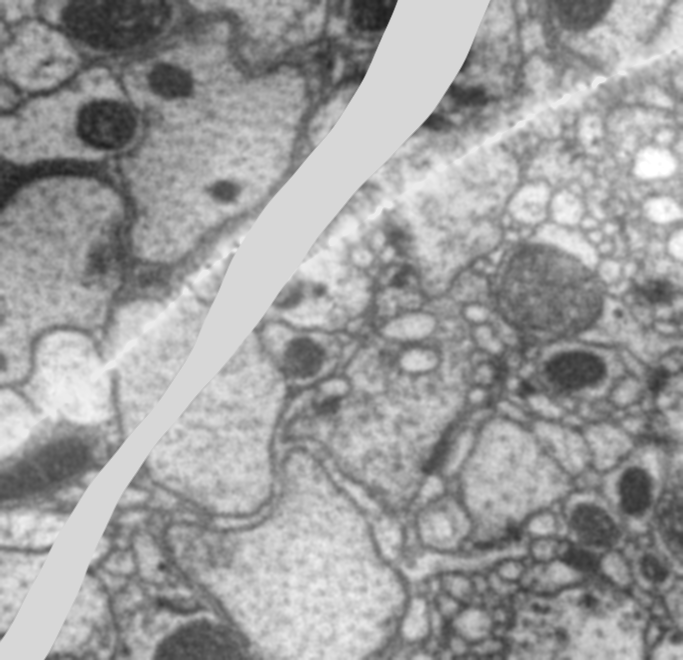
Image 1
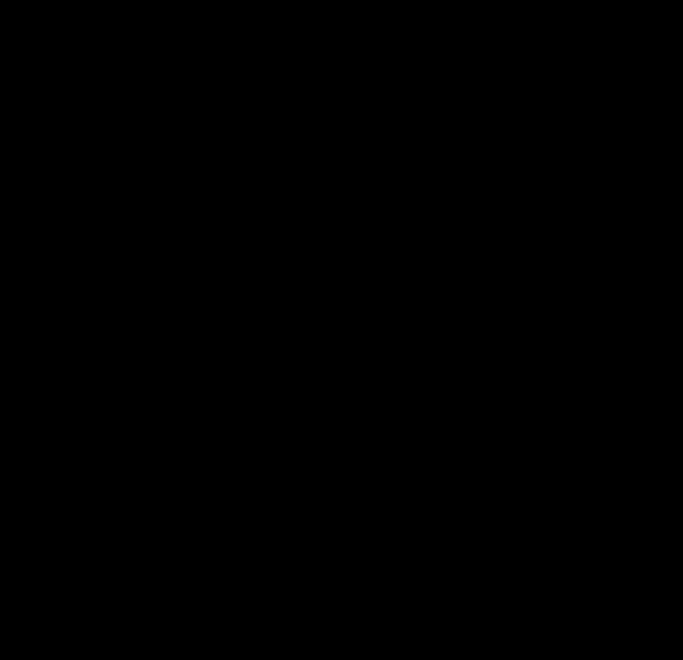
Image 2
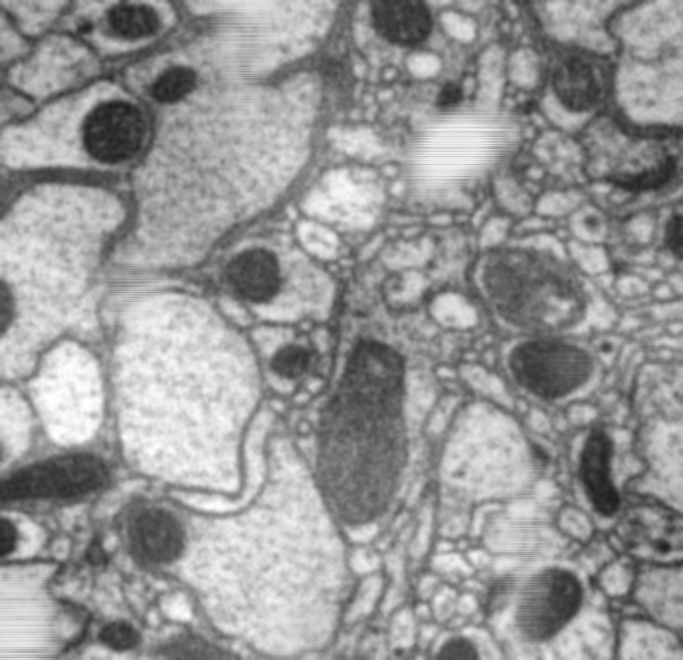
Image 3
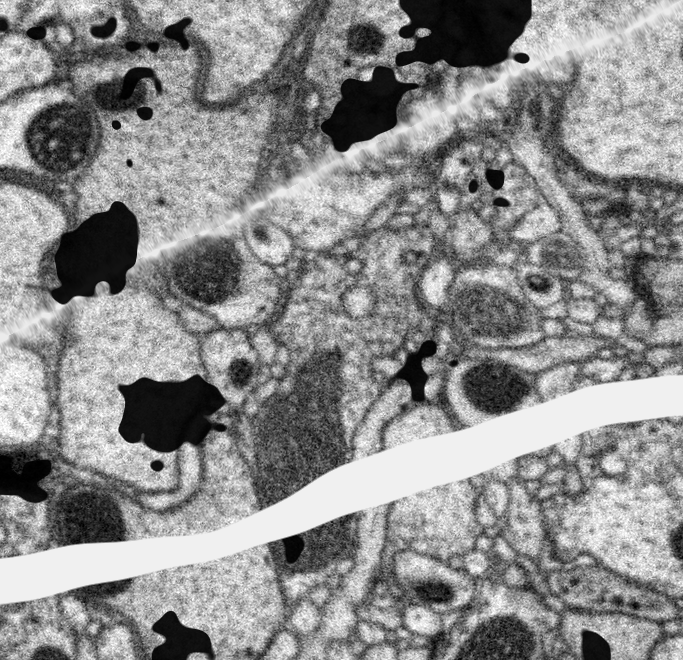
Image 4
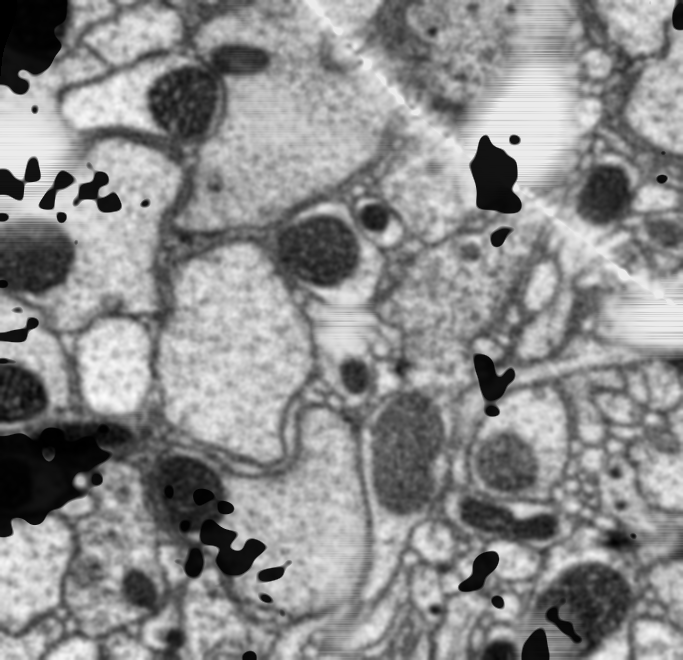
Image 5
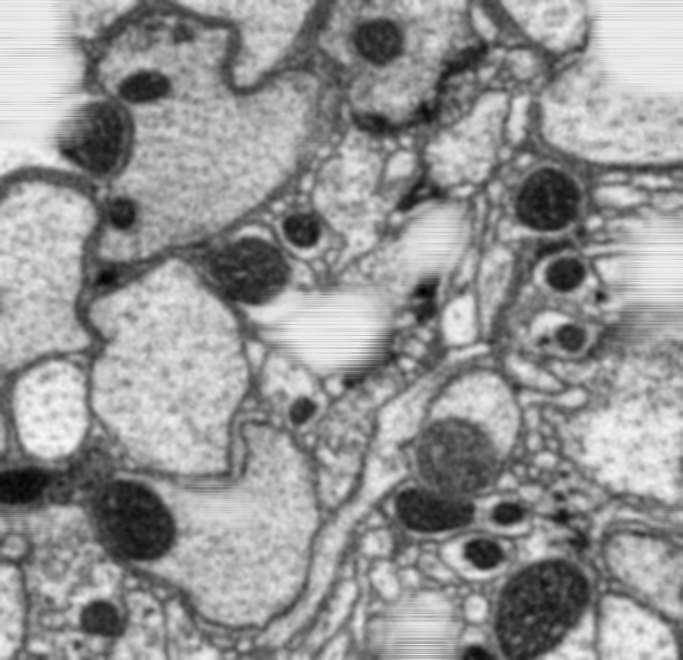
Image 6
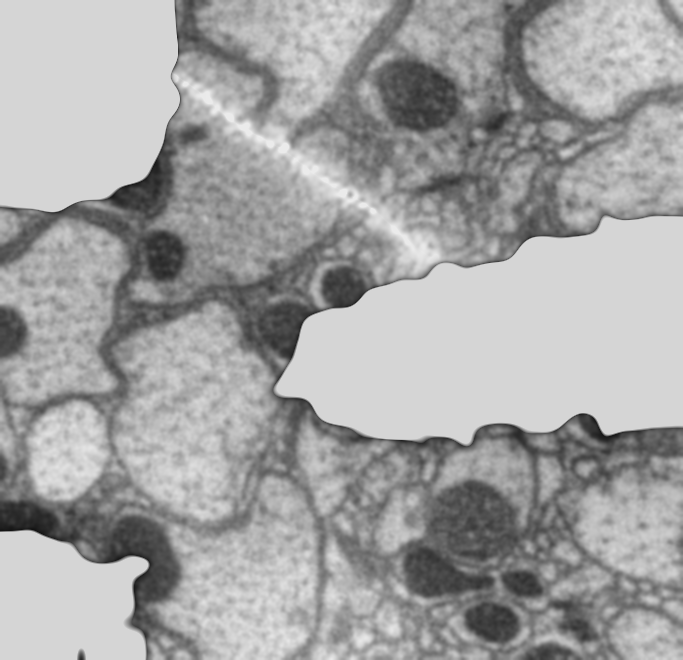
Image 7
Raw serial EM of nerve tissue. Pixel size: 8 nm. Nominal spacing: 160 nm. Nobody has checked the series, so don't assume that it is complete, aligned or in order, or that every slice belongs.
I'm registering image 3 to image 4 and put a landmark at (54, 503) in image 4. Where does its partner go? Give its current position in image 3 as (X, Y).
(114, 510)

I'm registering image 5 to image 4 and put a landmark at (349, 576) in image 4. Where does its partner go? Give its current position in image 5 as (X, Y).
(445, 523)

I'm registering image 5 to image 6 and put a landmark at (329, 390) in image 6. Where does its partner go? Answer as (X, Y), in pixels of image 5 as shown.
(386, 378)

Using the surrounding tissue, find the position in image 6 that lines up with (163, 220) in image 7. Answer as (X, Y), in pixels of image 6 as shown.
(119, 176)

